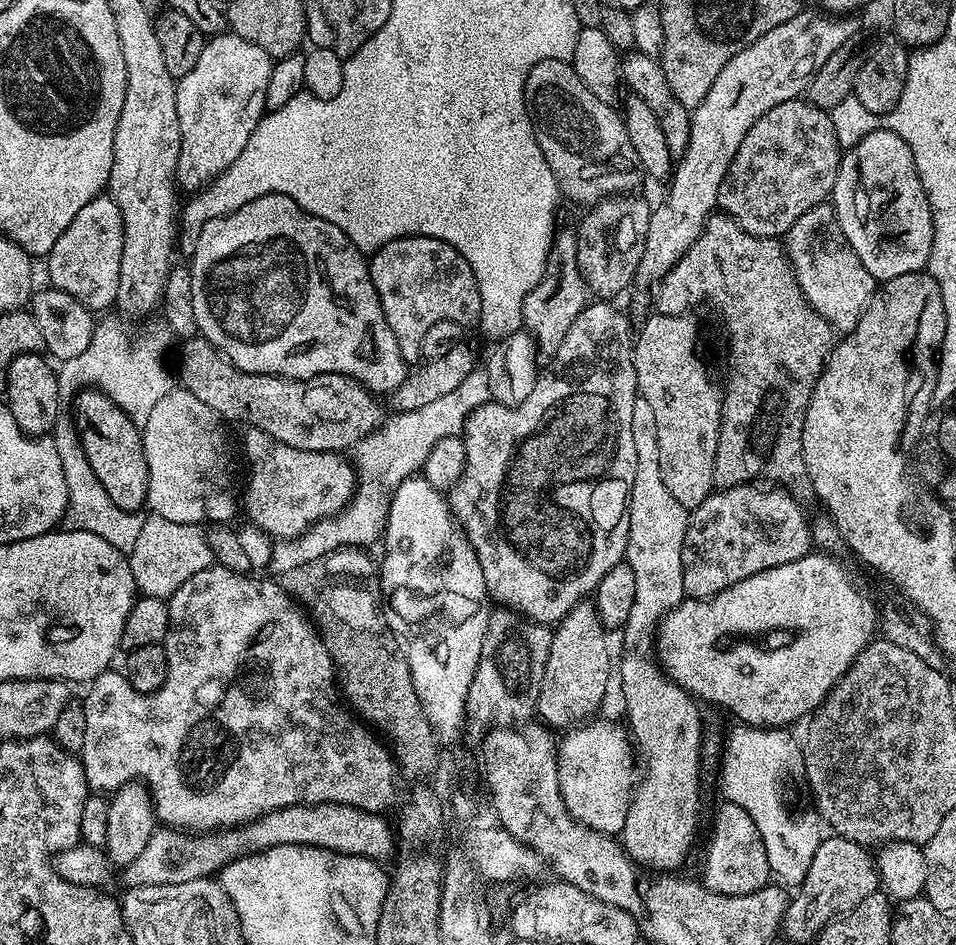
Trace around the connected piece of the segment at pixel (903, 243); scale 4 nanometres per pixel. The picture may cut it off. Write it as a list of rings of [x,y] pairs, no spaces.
[[[883,130],[872,132],[841,155],[838,178],[832,187],[830,203],[836,211],[838,226],[845,240],[854,250],[854,254],[858,254],[862,266],[870,270],[876,281],[883,282],[898,278],[898,274],[922,272],[927,269],[934,242],[932,211],[926,198],[926,190],[922,190],[922,182],[914,166],[914,154],[908,143],[898,138],[898,134]]]

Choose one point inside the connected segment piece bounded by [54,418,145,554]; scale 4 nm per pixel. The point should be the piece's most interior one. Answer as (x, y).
(89, 509)

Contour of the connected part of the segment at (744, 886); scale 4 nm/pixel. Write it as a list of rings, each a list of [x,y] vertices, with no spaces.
[[[734,803],[722,804],[712,816],[712,833],[709,834],[708,845],[704,848],[702,883],[714,894],[754,894],[770,884],[770,871],[762,838],[759,837],[758,829],[747,810]]]

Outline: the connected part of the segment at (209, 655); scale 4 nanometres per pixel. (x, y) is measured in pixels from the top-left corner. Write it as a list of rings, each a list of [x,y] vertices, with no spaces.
[[[211,566],[178,586],[177,592],[170,599],[170,611],[172,624],[181,624],[184,629],[180,632],[180,644],[168,648],[166,682],[158,691],[145,694],[134,690],[120,670],[103,672],[87,685],[88,697],[82,700],[86,710],[86,742],[78,759],[84,765],[84,777],[89,789],[96,794],[112,794],[123,784],[139,780],[148,787],[148,793],[152,796],[155,819],[173,830],[187,830],[193,834],[238,828],[268,812],[295,804],[345,804],[363,812],[388,814],[395,806],[396,799],[397,804],[401,799],[400,784],[396,781],[398,769],[391,751],[385,741],[371,727],[361,723],[343,703],[336,704],[338,681],[332,659],[309,617],[275,579],[255,580],[254,577],[252,574]]]

